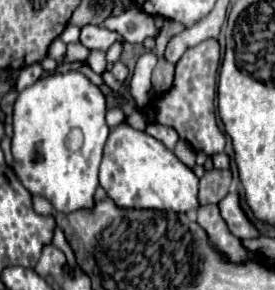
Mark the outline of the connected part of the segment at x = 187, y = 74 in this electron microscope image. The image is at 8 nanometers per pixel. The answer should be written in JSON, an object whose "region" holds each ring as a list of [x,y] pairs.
{"region":[[[216,39],[202,41],[198,47],[192,47],[190,51],[186,51],[184,57],[176,63],[176,79],[172,89],[154,101],[158,123],[174,127],[180,139],[188,141],[194,149],[200,149],[206,155],[222,153],[226,145],[226,135],[220,131],[214,115],[218,65],[220,65],[218,41]]]}

